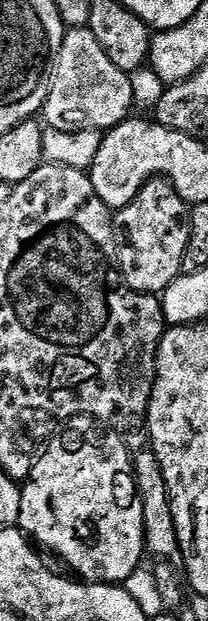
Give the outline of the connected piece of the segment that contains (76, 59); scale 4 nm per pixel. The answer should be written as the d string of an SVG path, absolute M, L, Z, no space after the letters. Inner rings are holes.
M73 28L57 49L49 76L49 95L43 107L43 122L50 130L100 130L108 132L130 117L134 109L131 80L126 71L107 60L99 40L88 28Z

